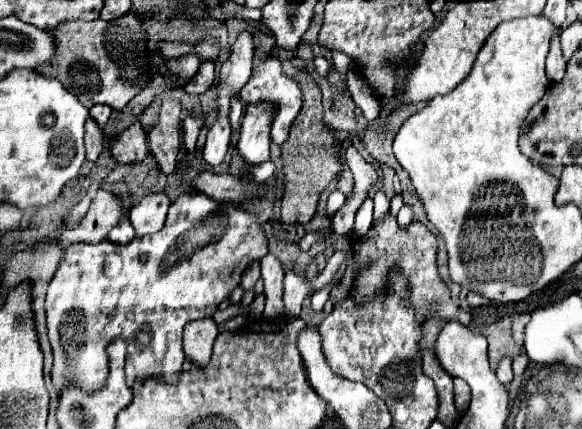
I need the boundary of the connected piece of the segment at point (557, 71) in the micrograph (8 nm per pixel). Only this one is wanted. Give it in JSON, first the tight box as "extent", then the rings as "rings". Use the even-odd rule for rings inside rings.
{"extent":[546,31,566,83],"rings":[[[558,31],[552,35],[552,41],[550,41],[550,53],[548,53],[548,59],[546,59],[546,75],[550,79],[550,83],[554,81],[560,81],[562,75],[564,75],[564,69],[566,69],[566,61],[560,53],[560,41],[558,41]]]}

